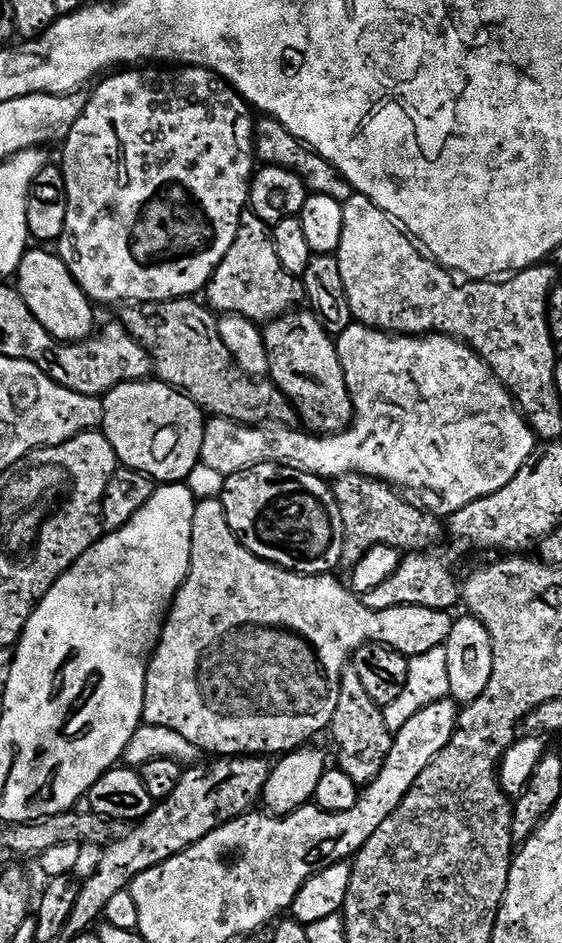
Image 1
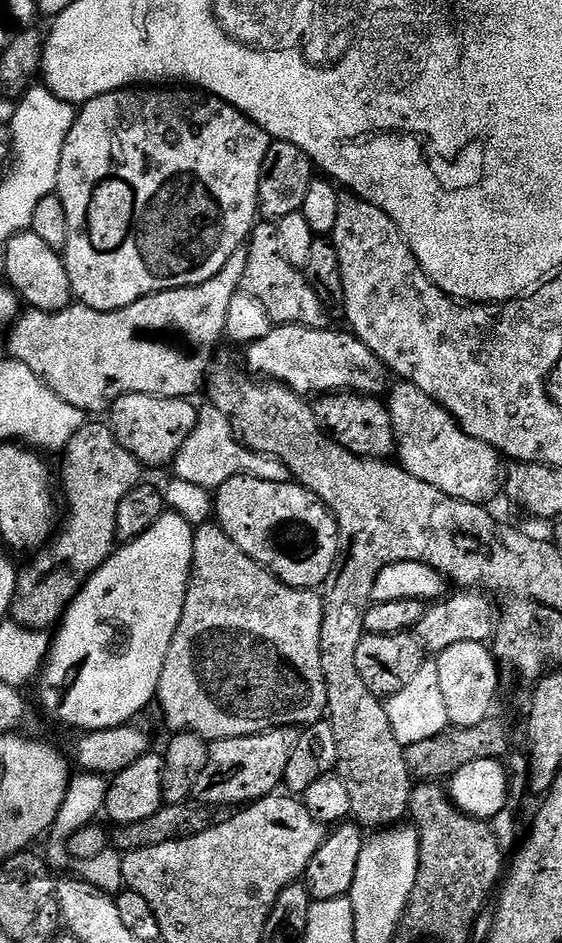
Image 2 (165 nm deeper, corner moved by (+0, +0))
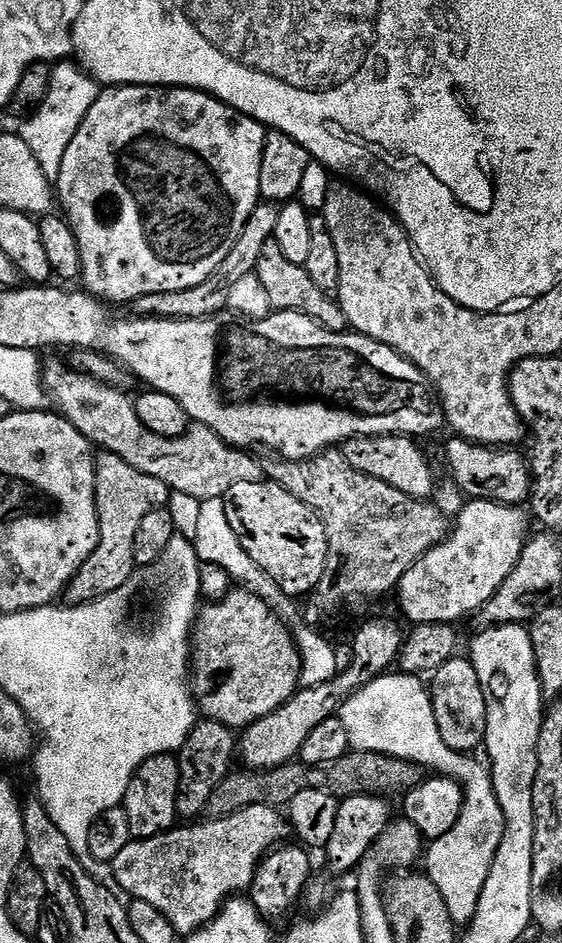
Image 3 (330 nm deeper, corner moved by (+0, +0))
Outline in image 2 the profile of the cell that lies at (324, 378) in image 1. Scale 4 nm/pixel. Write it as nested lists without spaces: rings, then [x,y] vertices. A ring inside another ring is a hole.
[[[351,390],[324,394],[315,401],[316,419],[331,439],[337,440],[355,456],[374,460],[388,460],[396,446],[396,435],[392,425],[392,415],[387,407],[375,396],[357,394]]]

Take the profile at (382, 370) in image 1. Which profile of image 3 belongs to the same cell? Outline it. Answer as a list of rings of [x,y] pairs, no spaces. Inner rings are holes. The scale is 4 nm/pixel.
[[[52,364],[49,368],[47,365],[43,369],[44,386],[59,415],[65,416],[86,437],[89,445],[118,454],[118,458],[134,466],[134,470],[142,470],[142,474],[166,482],[173,493],[181,492],[201,502],[224,497],[230,486],[238,486],[238,482],[265,479],[263,466],[252,457],[255,455],[219,440],[209,428],[192,426],[177,440],[162,438],[142,426],[135,403],[130,396],[128,400],[127,391],[103,384],[83,371],[75,371],[71,372],[60,364]]]

